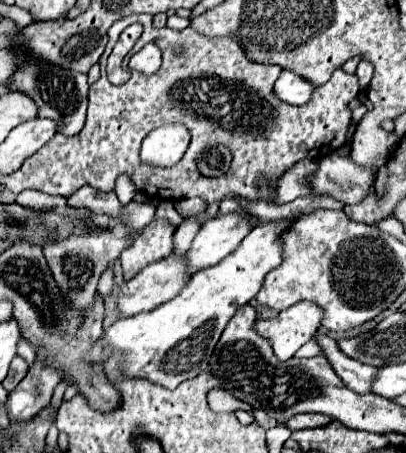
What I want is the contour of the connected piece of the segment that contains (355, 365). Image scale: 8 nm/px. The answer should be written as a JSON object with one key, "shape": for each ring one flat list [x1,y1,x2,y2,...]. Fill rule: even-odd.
{"shape":[[317,331,315,341,323,349,323,355,327,357,329,365,333,365,333,371,341,377,341,381,345,381,345,385,349,385,349,389,353,389,355,393,369,393,371,379,377,371,375,367,361,365,359,361,349,359,345,353,341,353,335,339,331,339,329,335,323,335]]}

